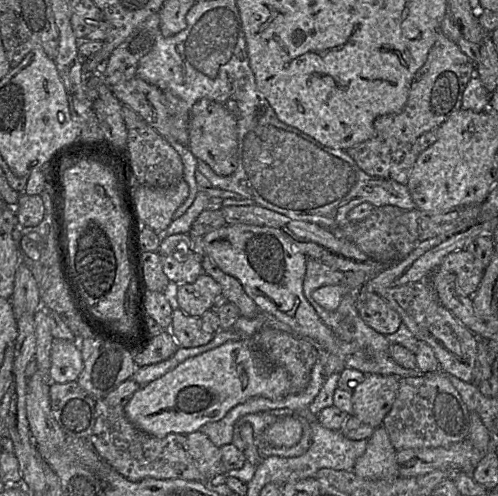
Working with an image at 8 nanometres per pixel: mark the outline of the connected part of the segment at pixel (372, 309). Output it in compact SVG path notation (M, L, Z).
M358 292L357 310L369 327L384 335L395 333L402 324L400 315L377 293Z

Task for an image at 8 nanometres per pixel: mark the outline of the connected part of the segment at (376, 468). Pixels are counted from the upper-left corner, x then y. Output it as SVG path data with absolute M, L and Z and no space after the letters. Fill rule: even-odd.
M378 426L367 440L365 452L356 460L352 471L370 480L394 480L399 477L396 452L385 428Z

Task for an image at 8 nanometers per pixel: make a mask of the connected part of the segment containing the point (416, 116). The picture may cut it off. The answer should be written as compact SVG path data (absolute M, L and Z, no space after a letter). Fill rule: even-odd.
M438 34L426 62L414 75L402 111L376 118L373 137L346 152L368 175L406 185L411 169L421 153L418 138L437 129L450 115L462 109L463 92L474 75L474 65L457 44Z

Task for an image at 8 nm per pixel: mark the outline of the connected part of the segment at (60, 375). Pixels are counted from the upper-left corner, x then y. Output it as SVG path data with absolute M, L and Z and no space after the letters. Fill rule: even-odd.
M54 339L51 348L50 383L64 384L77 381L83 370L83 359L78 340Z

